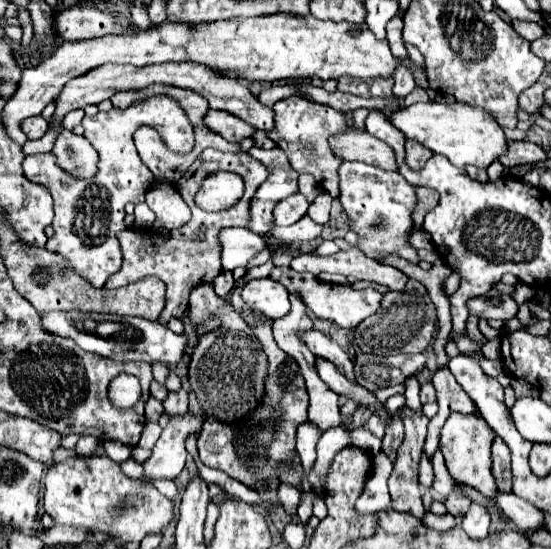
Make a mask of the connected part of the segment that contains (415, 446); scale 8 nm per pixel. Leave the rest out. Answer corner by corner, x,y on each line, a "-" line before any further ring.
404,407
402,421
406,427
406,435
400,445
400,453
396,455
394,471
390,475
392,507
396,511
412,513
414,517
422,519
424,505
418,489
418,467
420,467
420,455
426,439
428,417
416,415
408,407

